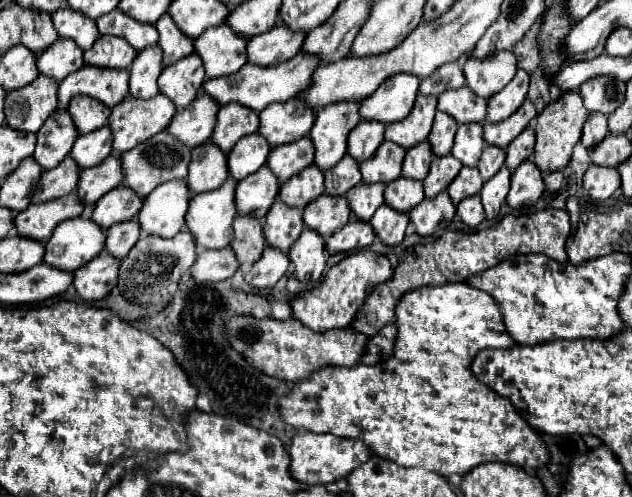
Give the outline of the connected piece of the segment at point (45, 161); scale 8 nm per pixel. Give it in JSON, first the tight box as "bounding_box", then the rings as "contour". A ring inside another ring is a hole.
{"bounding_box":[33,109,77,169],"contour":[[[57,109],[37,133],[37,147],[33,157],[43,169],[53,169],[69,155],[75,139],[77,127],[71,115],[67,111]]]}

